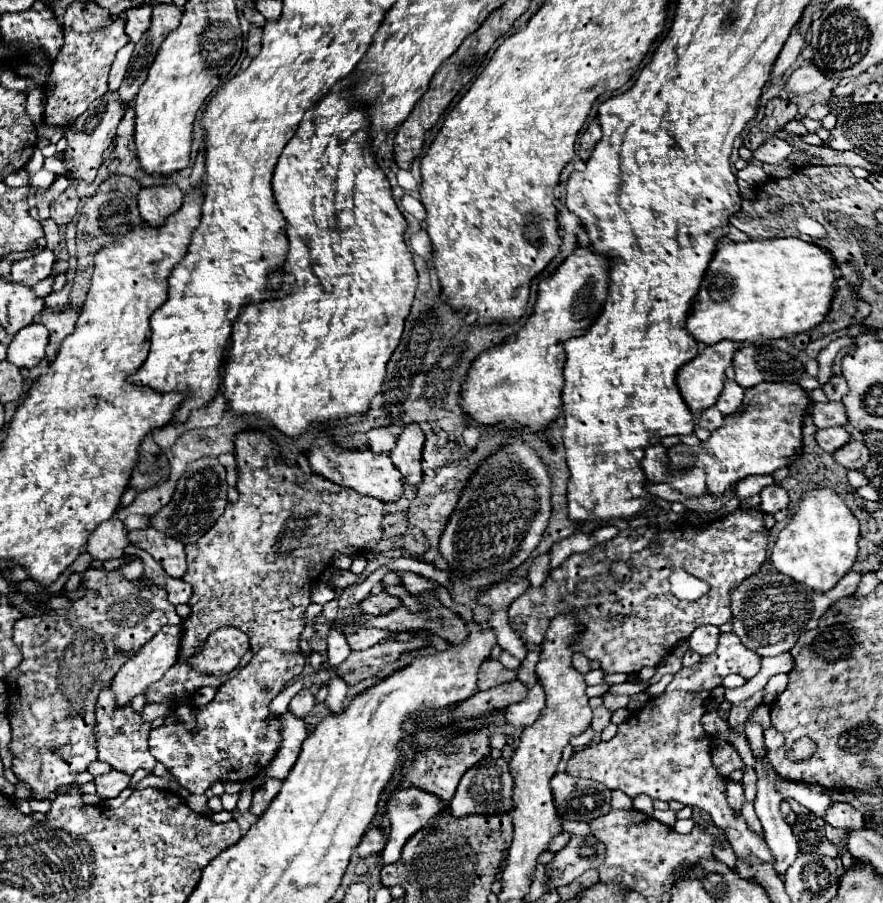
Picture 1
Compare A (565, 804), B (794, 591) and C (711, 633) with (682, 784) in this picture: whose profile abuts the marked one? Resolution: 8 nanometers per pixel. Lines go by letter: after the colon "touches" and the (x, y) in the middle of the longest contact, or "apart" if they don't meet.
A: touches (589, 778)
B: touches (744, 644)
C: touches (716, 646)

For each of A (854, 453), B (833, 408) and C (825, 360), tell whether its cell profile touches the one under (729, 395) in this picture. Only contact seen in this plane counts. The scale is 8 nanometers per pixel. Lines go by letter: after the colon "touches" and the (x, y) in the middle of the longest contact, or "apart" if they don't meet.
A: apart
B: apart
C: apart

